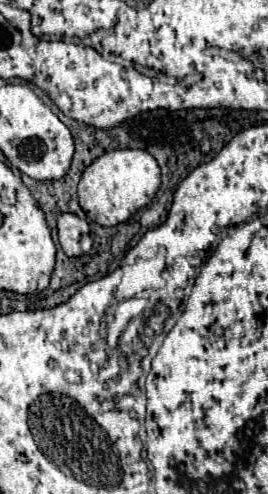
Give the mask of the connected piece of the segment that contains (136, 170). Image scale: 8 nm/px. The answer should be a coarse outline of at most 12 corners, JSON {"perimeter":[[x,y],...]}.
{"perimeter":[[145,150],[95,158],[77,196],[89,220],[117,226],[149,206],[161,170]]}

